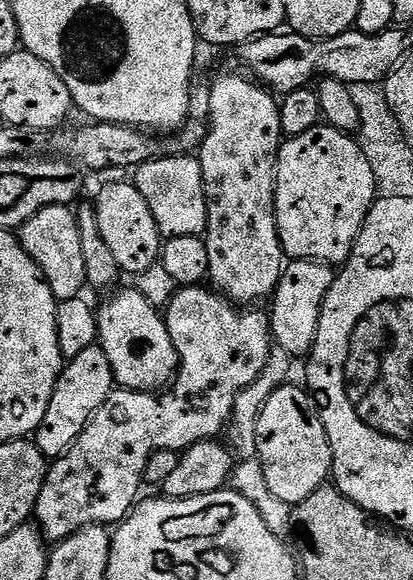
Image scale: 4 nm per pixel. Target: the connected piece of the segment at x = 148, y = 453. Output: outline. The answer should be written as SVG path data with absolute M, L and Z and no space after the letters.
M206 286L177 289L164 308L168 334L176 346L180 361L178 373L172 381L174 392L166 390L158 395L132 392L128 388L111 392L104 406L100 406L88 426L84 426L80 438L76 438L72 447L49 465L33 515L33 519L38 520L36 528L42 533L43 541L55 546L85 527L121 524L140 500L138 491L144 488L144 466L148 466L148 458L152 458L156 450L172 450L181 454L201 440L221 437L221 432L223 435L231 422L237 395L261 377L261 371L269 360L272 347L270 317L265 311L254 311L258 310L239 310L225 296Z

